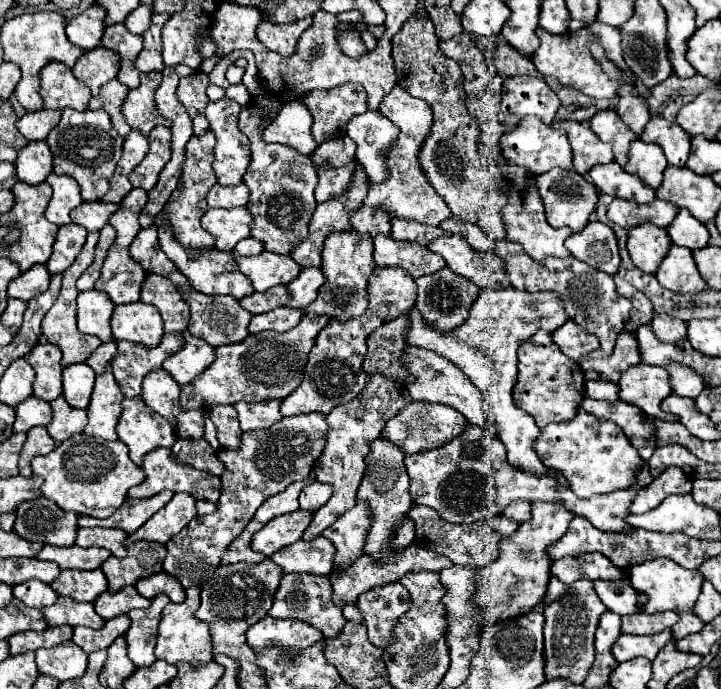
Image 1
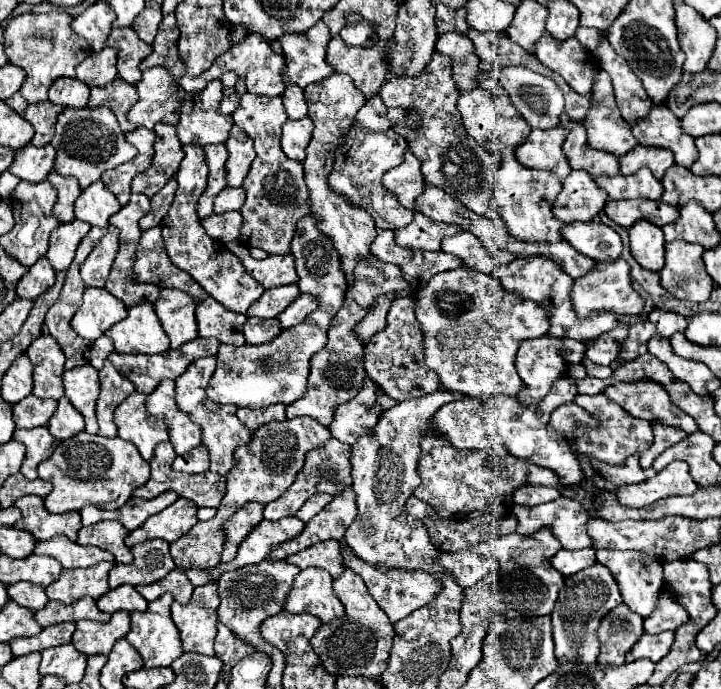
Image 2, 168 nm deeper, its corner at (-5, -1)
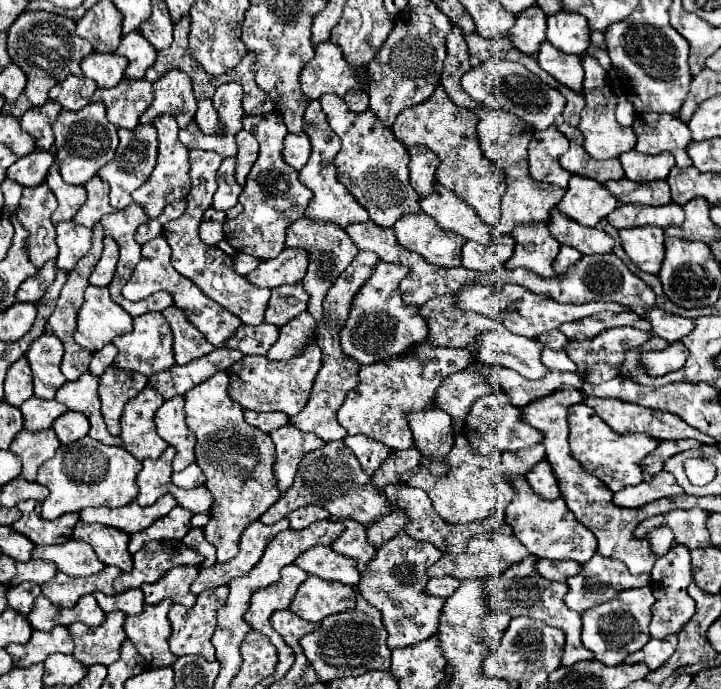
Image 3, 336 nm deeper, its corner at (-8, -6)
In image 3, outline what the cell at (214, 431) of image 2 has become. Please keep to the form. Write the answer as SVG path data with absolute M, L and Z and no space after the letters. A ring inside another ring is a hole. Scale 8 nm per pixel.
M216 372L210 376L210 380L198 384L198 388L192 388L186 392L184 400L184 412L186 412L186 424L190 430L196 434L196 462L202 468L206 476L206 486L214 496L214 506L210 510L210 522L206 524L206 540L216 546L218 550L218 562L226 562L238 554L238 544L240 536L246 530L248 524L254 520L260 520L260 516L280 498L280 492L276 488L276 480L272 474L272 464L274 464L274 444L272 438L264 432L258 432L258 428L250 426L244 416L242 408L234 402L230 402L228 394L228 374L226 372Z

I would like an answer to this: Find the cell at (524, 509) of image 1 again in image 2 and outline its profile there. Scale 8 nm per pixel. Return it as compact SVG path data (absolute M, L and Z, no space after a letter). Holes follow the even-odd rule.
M523 485L515 491L513 503L531 503L531 505L541 505L549 503L561 497L557 487L541 487L541 485Z

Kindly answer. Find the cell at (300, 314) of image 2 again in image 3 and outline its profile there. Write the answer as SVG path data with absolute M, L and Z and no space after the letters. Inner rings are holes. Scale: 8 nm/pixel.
M308 312L298 314L294 320L290 320L290 324L280 328L280 338L266 356L270 360L288 360L296 356L310 340L314 328L316 328L316 322Z

